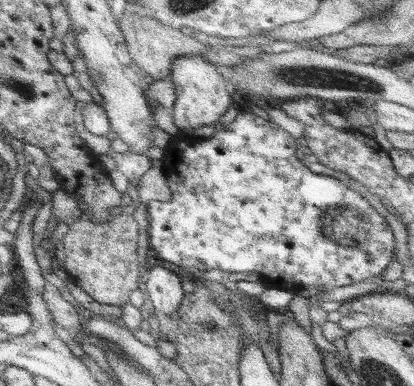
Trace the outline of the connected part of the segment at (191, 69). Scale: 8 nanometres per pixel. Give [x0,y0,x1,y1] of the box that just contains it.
[168,55,232,134]

